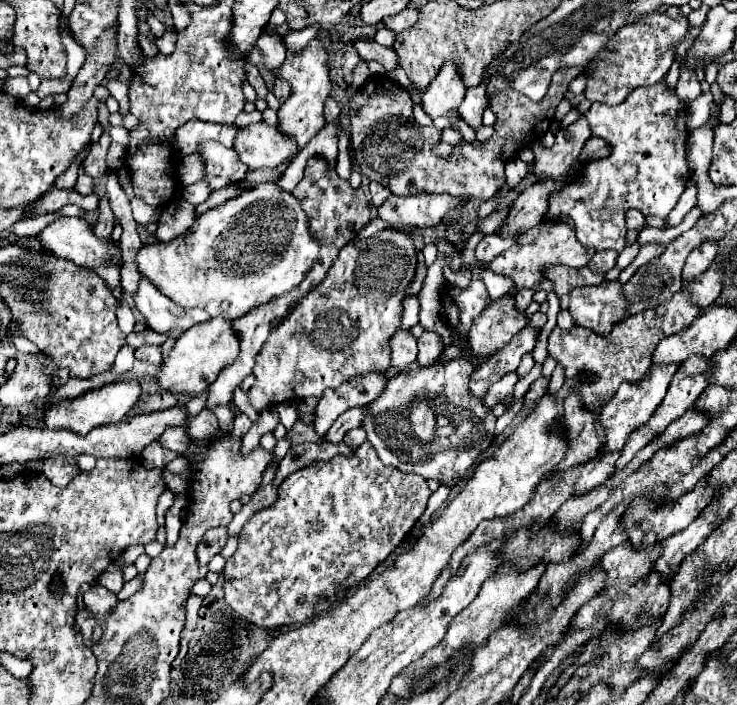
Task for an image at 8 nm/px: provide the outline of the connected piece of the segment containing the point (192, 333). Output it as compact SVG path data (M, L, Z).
M213 317L205 323L193 325L187 329L175 343L171 355L163 361L159 371L159 385L171 393L191 393L201 395L211 381L215 381L217 373L235 361L239 355L239 333L233 329L233 319L229 317Z

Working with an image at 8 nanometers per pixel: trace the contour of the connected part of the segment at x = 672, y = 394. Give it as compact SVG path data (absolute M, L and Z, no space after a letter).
M691 355L687 361L683 361L683 363L679 365L675 377L671 379L667 397L665 397L665 399L661 401L661 405L655 409L655 413L651 415L651 419L647 421L647 425L641 425L641 427L639 427L635 433L631 433L631 437L627 439L627 445L625 445L623 451L621 451L621 457L619 457L617 465L615 465L615 471L621 471L621 469L635 457L635 453L637 453L641 447L645 447L655 435L663 433L669 423L673 423L673 421L679 419L687 409L691 409L691 405L695 403L695 399L697 399L697 397L701 395L701 391L707 387L707 377L705 377L707 369L709 369L709 361L703 361L703 357L695 357L695 355Z

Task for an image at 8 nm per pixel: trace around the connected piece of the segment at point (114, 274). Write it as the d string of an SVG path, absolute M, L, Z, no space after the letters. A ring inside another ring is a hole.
M111 267L111 269L95 269L99 271L99 275L107 281L107 285L111 285L111 289L119 287L119 267Z

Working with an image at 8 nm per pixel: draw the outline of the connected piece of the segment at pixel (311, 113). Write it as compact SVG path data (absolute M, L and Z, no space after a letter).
M317 37L307 47L303 47L299 53L287 51L283 65L279 69L271 69L271 75L291 83L291 97L279 107L279 123L281 123L279 129L281 133L295 137L299 149L303 149L317 135L317 131L325 125L323 107L333 89L333 83L329 79L327 57L329 57L329 51L325 49L323 41Z

